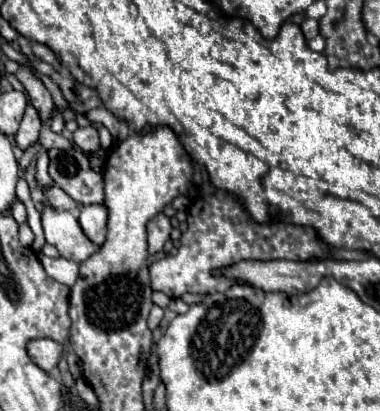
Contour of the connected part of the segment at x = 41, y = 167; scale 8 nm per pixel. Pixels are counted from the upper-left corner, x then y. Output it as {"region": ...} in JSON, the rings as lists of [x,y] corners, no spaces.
{"region":[[[40,151],[40,155],[38,155],[38,163],[36,163],[36,177],[38,177],[38,183],[42,185],[42,187],[48,187],[50,183],[52,183],[52,179],[50,179],[50,175],[48,175],[48,155],[44,153],[44,151]]]}

